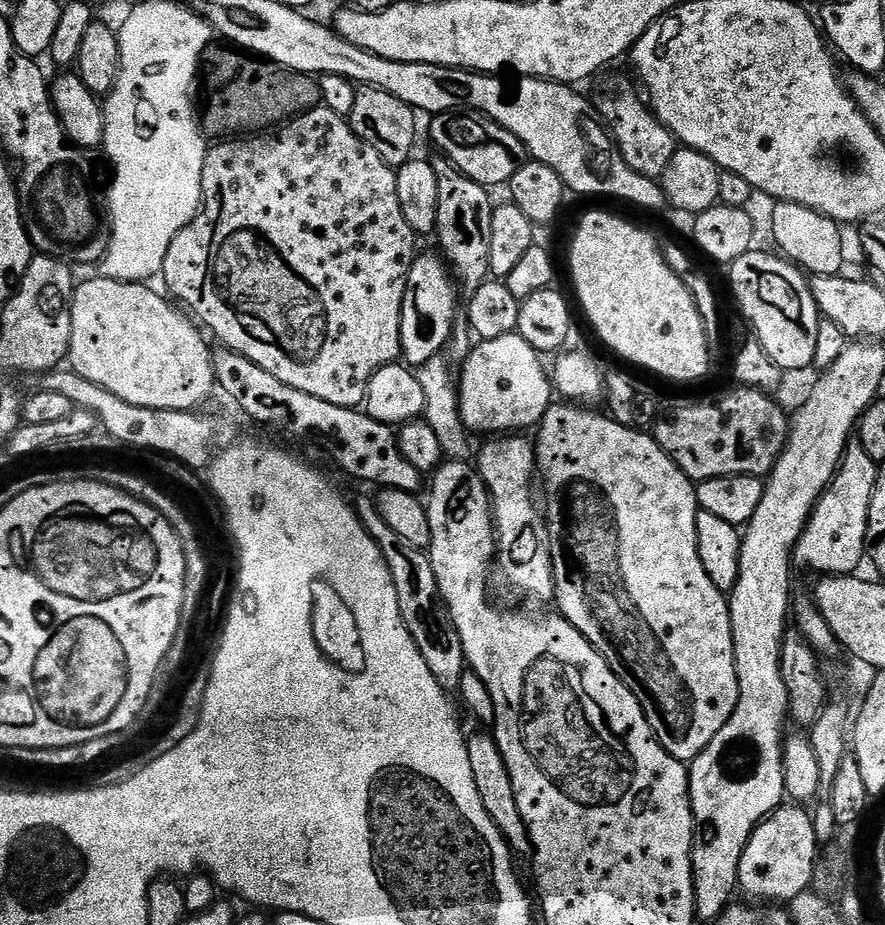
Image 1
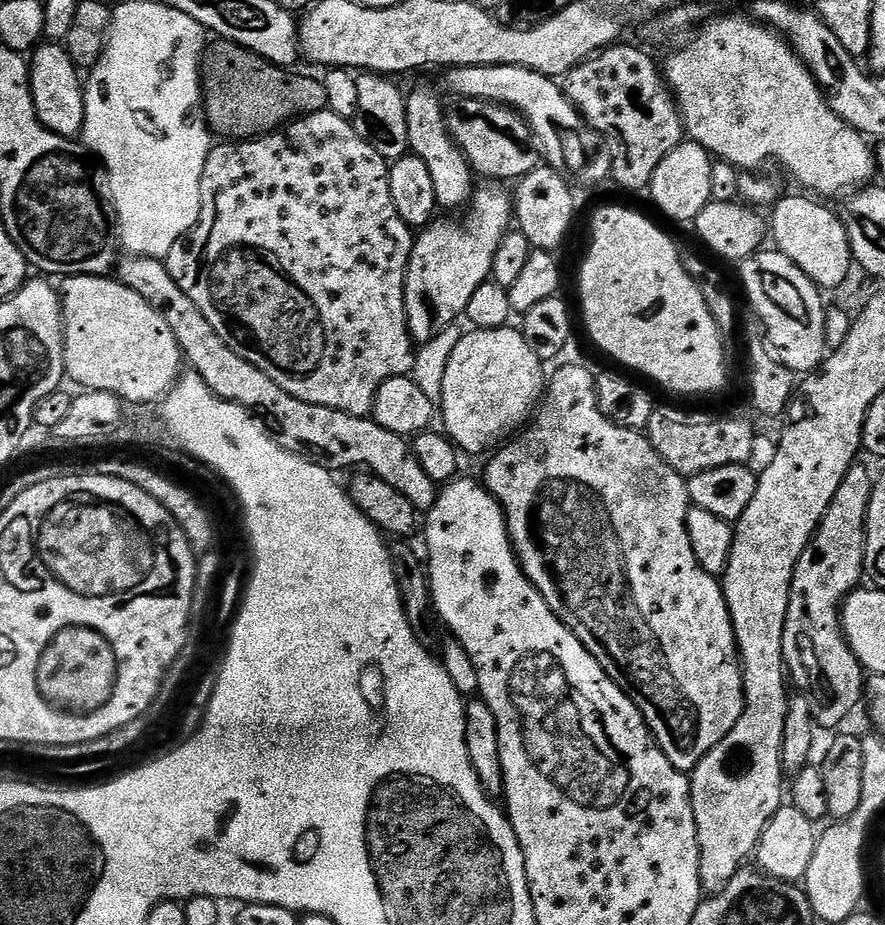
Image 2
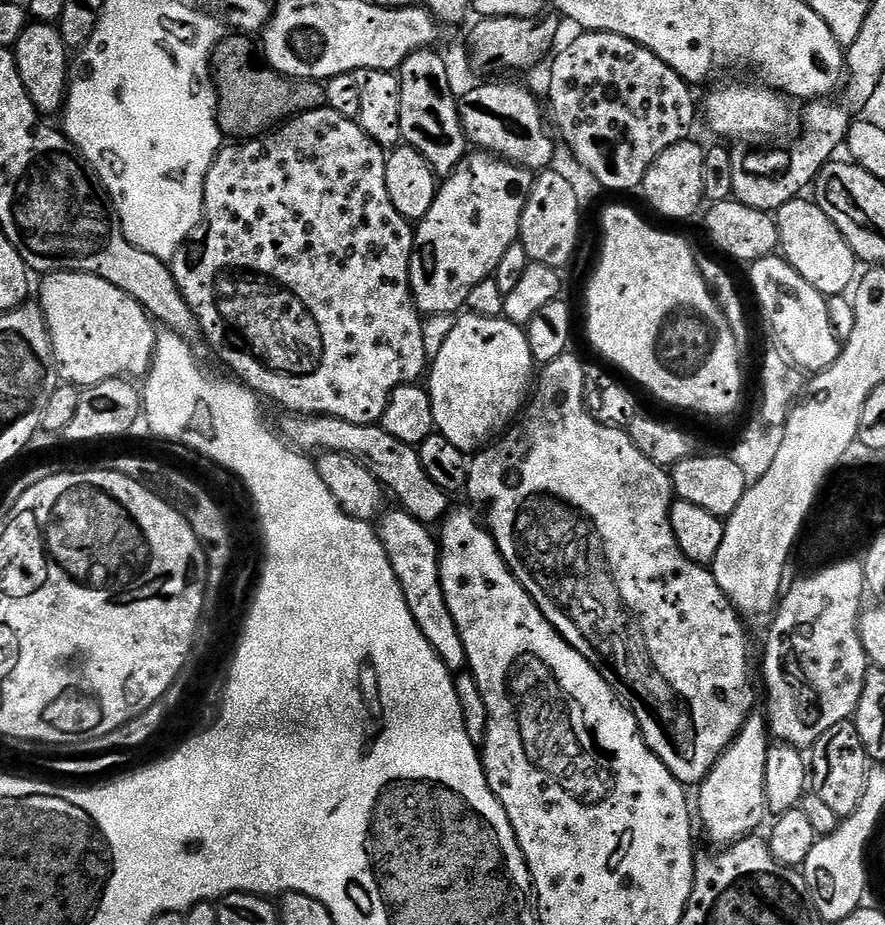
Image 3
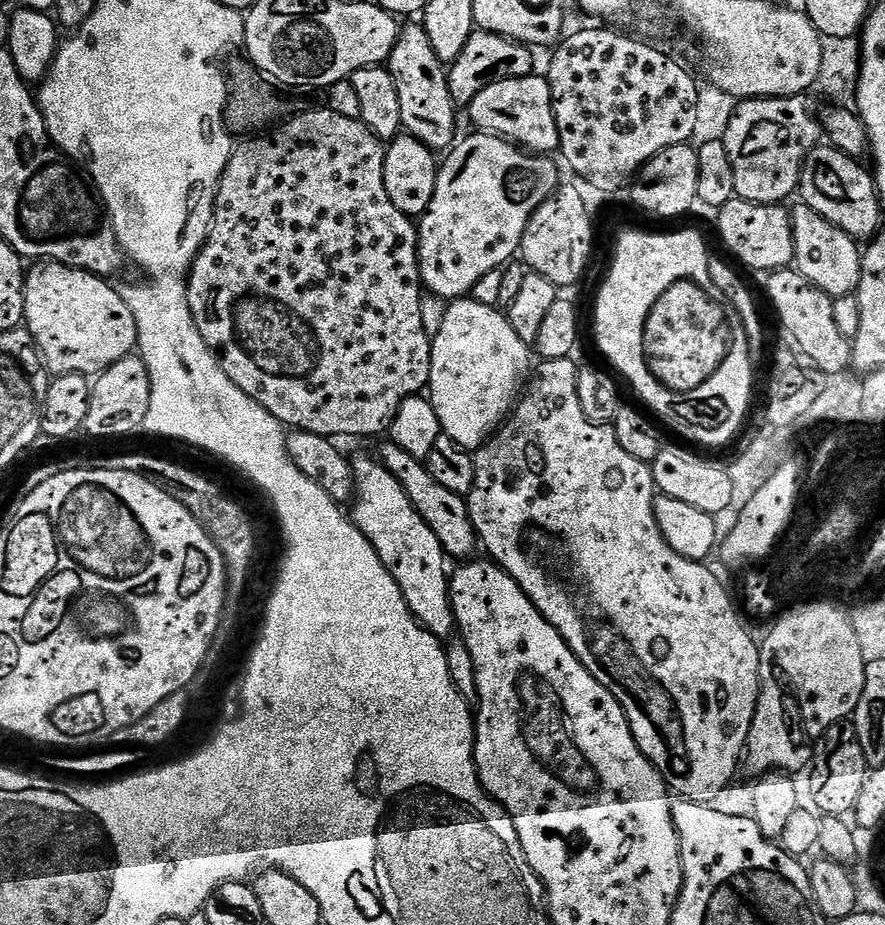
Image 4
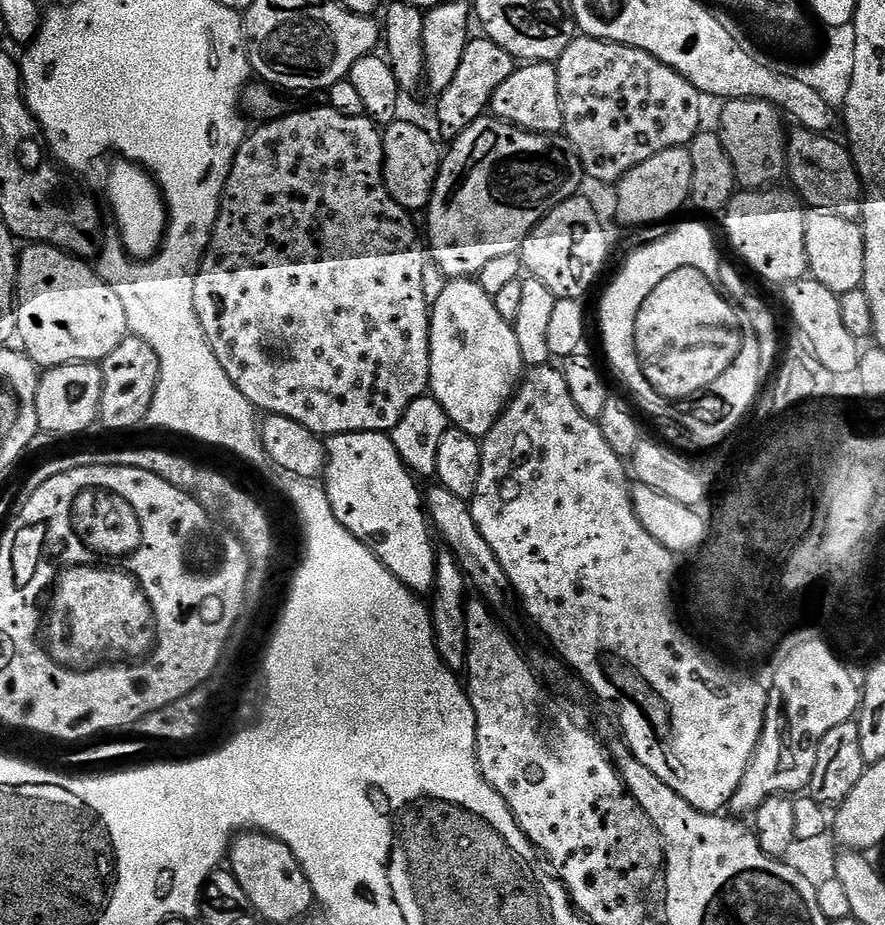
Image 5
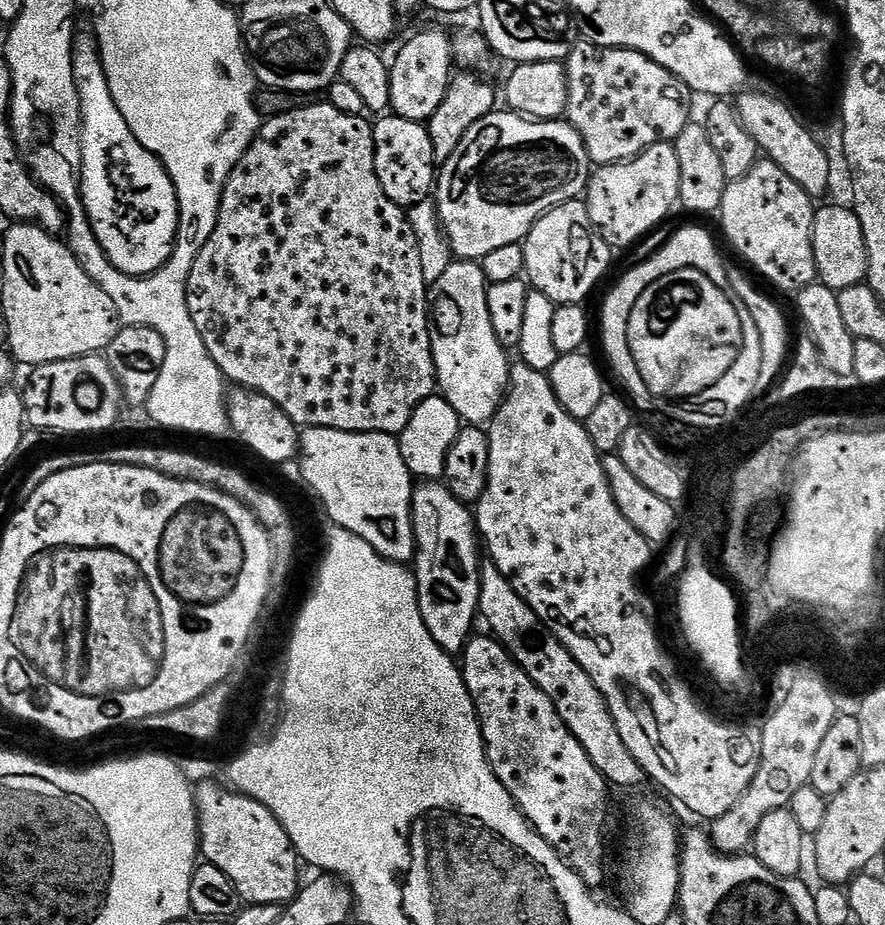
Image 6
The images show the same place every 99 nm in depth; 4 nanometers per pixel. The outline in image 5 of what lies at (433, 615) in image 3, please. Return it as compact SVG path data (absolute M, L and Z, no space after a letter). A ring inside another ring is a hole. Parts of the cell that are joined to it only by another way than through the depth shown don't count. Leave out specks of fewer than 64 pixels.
M351 432L327 437L322 487L328 496L334 518L342 522L350 535L362 541L388 567L390 574L394 574L394 578L402 581L411 592L428 594L436 583L438 548L432 545L430 521L422 503L421 489L416 489L416 483L417 477L404 465L398 450L394 450L389 433Z

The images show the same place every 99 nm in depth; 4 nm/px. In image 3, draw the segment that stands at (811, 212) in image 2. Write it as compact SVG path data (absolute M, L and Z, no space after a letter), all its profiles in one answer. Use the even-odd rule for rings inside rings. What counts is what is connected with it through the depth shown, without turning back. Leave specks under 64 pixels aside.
M804 199L786 202L774 213L780 235L779 251L790 267L798 270L798 274L802 274L802 278L806 278L806 282L810 282L810 286L825 298L845 295L858 280L858 261L854 250L850 250L842 230L826 218L824 211L811 199Z

